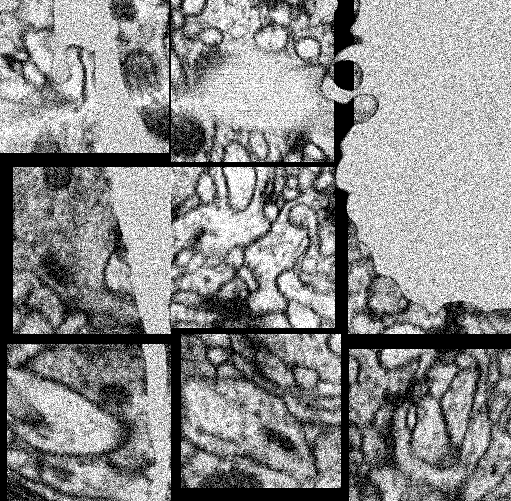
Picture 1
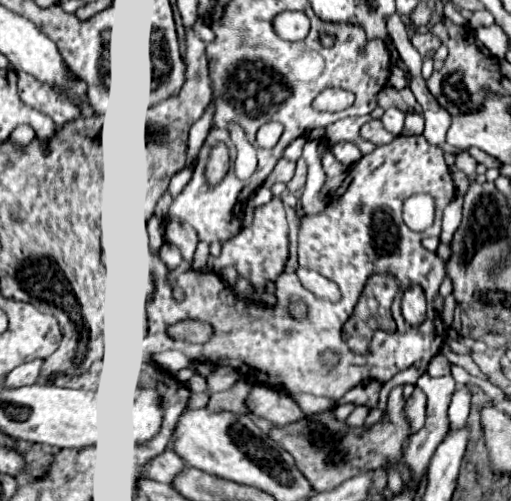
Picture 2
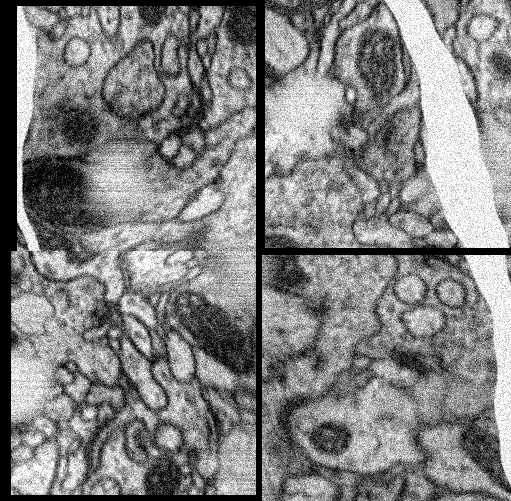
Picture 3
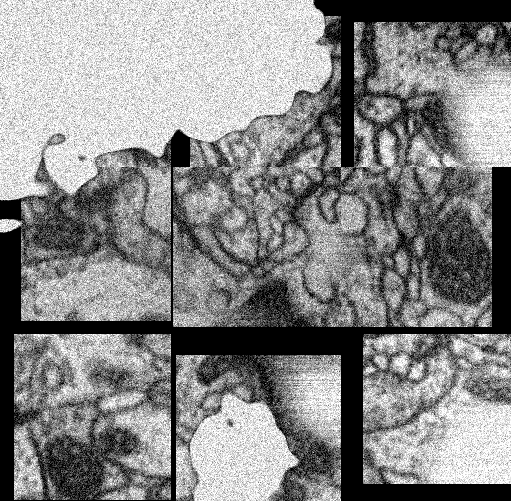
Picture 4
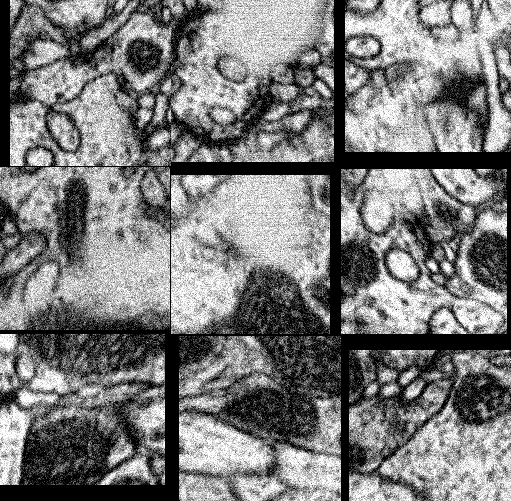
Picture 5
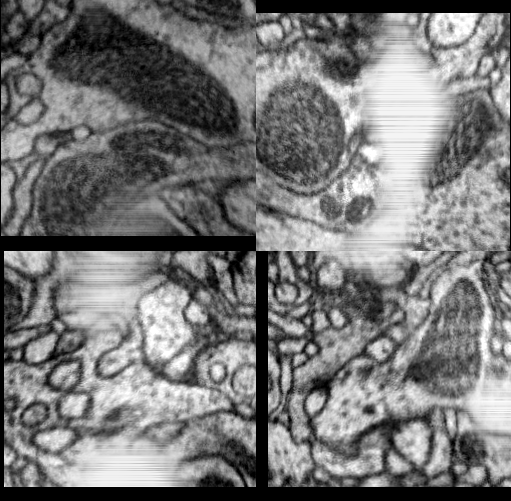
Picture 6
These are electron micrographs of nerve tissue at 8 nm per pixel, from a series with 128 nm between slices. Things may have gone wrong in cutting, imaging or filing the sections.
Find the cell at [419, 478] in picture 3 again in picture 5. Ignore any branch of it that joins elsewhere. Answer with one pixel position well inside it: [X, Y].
[252, 490]

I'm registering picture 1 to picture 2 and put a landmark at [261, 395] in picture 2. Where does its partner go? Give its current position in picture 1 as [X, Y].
[283, 387]

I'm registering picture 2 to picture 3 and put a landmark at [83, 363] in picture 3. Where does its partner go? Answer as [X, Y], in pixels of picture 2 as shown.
[330, 128]

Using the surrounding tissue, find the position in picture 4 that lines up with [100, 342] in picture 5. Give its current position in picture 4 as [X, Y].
[121, 365]

